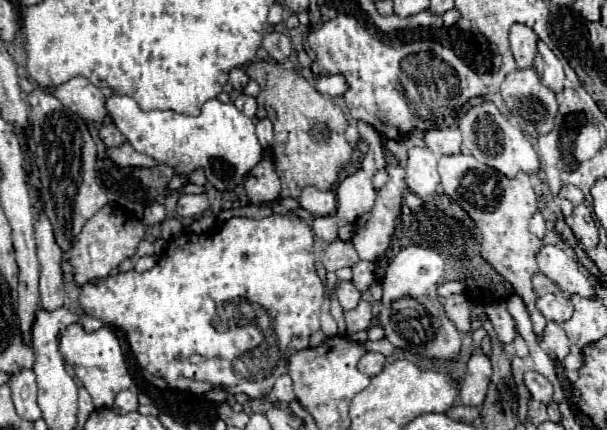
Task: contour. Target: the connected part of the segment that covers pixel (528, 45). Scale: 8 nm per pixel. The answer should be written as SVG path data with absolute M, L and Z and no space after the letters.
M513 24L509 28L509 42L519 68L533 66L533 54L537 52L537 34L525 24Z

